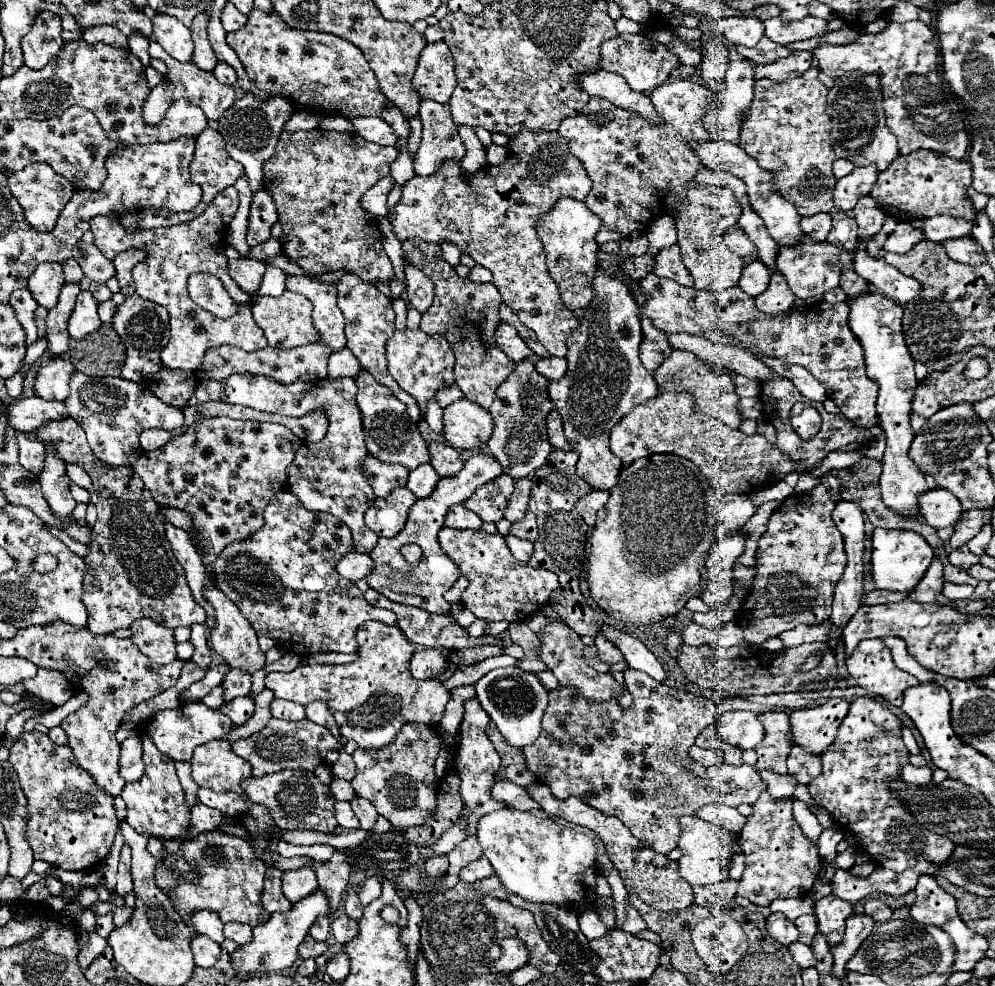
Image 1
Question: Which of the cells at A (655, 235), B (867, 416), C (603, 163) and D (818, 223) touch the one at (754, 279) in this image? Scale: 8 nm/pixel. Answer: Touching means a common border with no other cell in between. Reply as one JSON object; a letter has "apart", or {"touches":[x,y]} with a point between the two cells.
{"A":"apart","B":{"touches":[745,291]},"C":{"touches":[740,275]},"D":"apart"}

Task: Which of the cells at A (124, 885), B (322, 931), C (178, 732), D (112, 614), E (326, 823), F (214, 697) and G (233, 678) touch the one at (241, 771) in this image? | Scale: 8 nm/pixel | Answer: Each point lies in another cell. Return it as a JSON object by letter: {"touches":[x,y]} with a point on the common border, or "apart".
{"A":"apart","B":"apart","C":{"touches":[204,744]},"D":"apart","E":{"touches":[241,787]},"F":"apart","G":"apart"}

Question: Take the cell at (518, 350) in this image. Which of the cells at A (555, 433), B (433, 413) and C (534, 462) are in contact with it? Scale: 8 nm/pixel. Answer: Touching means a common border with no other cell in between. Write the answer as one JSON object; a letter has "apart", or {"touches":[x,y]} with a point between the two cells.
{"A":"apart","B":"apart","C":{"touches":[525,357]}}

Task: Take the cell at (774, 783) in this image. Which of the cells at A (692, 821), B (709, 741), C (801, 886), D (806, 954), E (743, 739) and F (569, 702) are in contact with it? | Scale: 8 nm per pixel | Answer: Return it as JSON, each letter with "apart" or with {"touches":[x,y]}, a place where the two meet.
{"A":"apart","B":"apart","C":{"touches":[777,797]},"D":"apart","E":"apart","F":{"touches":[763,780]}}

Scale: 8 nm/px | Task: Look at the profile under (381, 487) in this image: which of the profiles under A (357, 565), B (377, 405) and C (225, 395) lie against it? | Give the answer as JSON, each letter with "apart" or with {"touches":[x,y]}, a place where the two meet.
{"A":"apart","B":{"touches":[389,462]},"C":{"touches":[368,477]}}

